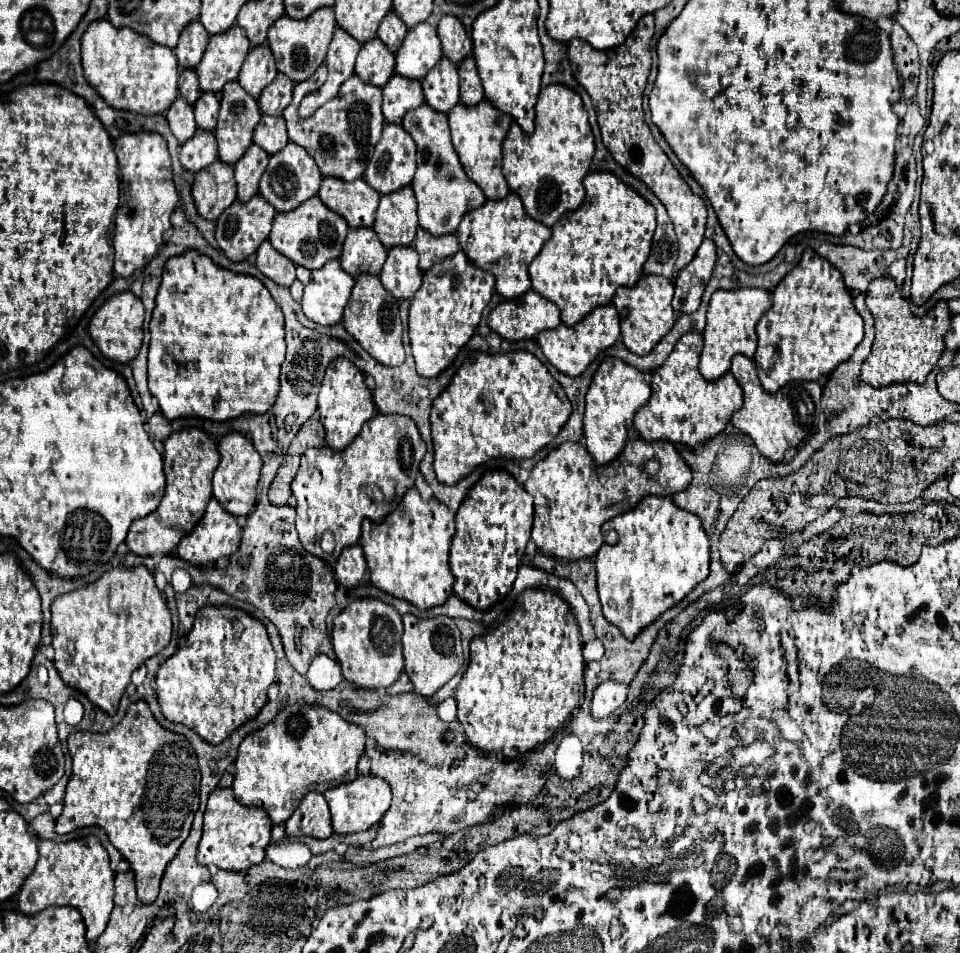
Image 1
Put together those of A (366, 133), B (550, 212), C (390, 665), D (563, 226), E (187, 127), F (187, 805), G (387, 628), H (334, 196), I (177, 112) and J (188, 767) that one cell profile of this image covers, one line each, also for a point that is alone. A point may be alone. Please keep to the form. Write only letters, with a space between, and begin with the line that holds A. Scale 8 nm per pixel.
A
B
C G
D
E I
F J
H

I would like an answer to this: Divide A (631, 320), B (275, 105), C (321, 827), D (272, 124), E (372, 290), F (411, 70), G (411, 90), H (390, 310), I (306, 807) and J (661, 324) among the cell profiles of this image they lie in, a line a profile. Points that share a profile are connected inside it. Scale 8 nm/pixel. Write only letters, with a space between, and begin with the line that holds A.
A J
B
C I
D
E H
F
G

